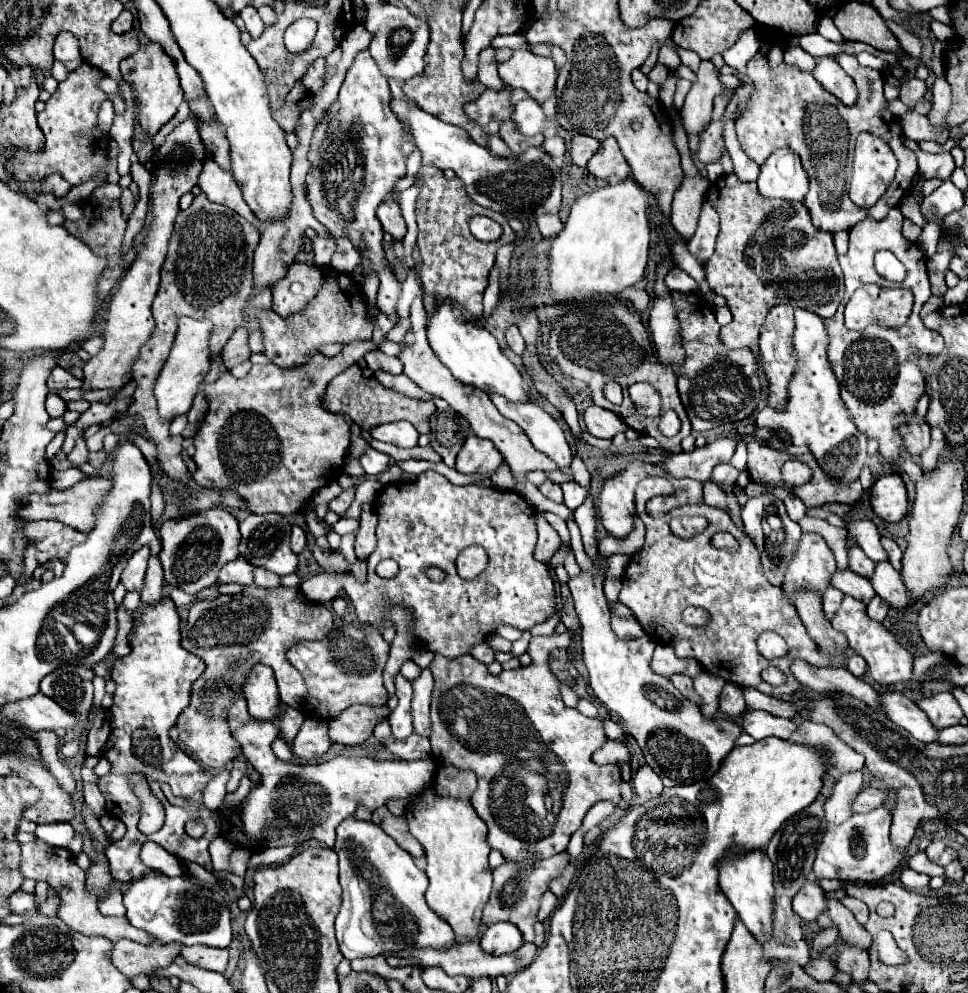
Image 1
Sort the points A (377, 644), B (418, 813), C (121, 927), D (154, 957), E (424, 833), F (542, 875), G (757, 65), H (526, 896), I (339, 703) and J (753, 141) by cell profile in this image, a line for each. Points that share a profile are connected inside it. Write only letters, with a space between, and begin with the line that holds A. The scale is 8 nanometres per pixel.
A I
B E
C
D
F H
G J

